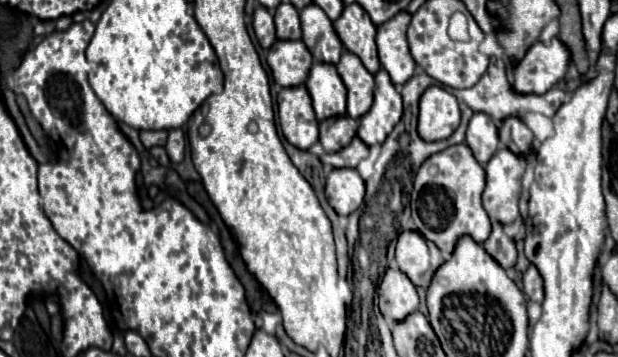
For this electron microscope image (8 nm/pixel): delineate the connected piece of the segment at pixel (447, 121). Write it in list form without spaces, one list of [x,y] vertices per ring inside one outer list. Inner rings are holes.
[[[430,86],[420,100],[418,134],[426,142],[446,140],[460,124],[458,100],[440,86]]]

